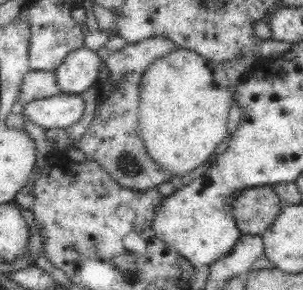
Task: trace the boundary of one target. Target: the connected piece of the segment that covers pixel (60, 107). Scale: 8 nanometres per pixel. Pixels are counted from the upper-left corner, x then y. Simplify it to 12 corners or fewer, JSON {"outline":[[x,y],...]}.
{"outline":[[59,93],[21,105],[25,121],[45,131],[66,129],[81,116],[78,94]]}

